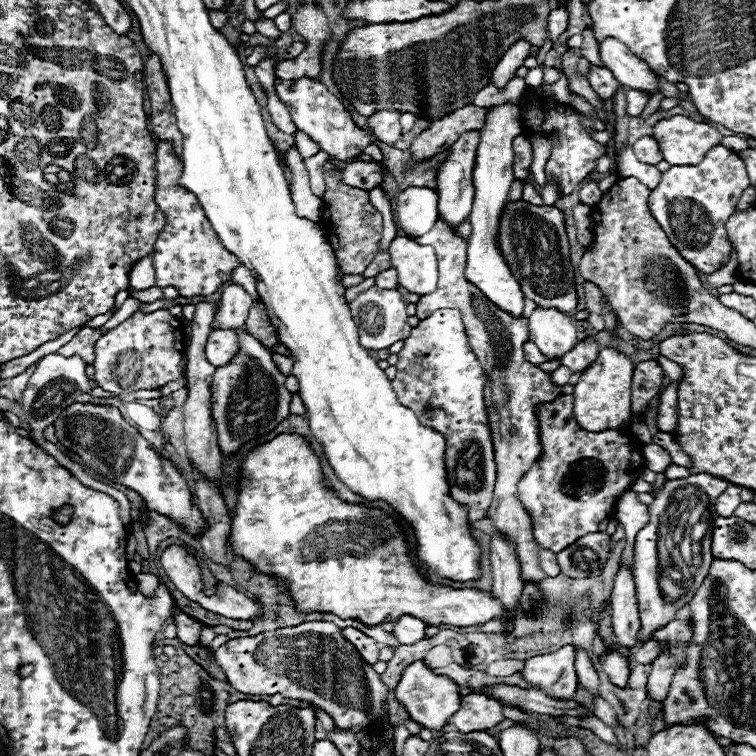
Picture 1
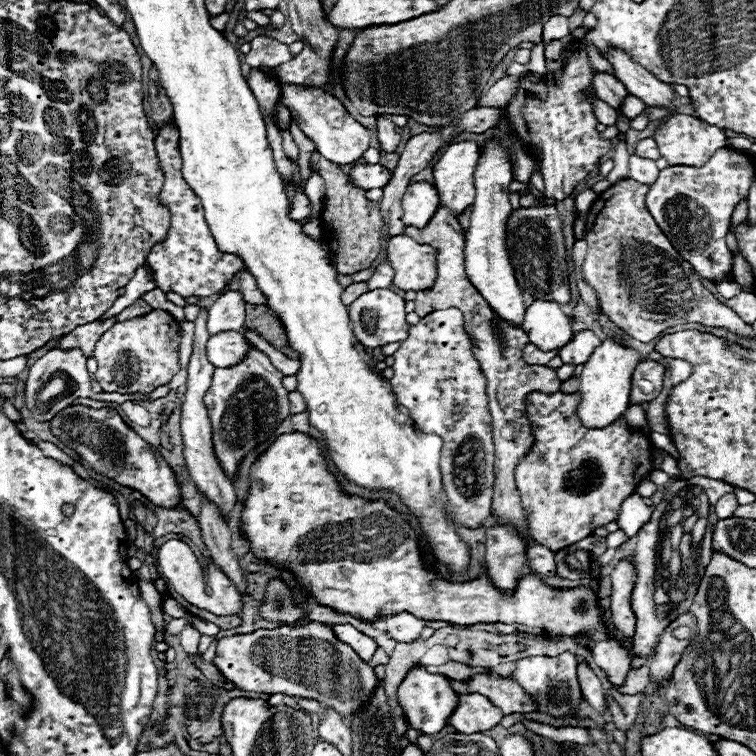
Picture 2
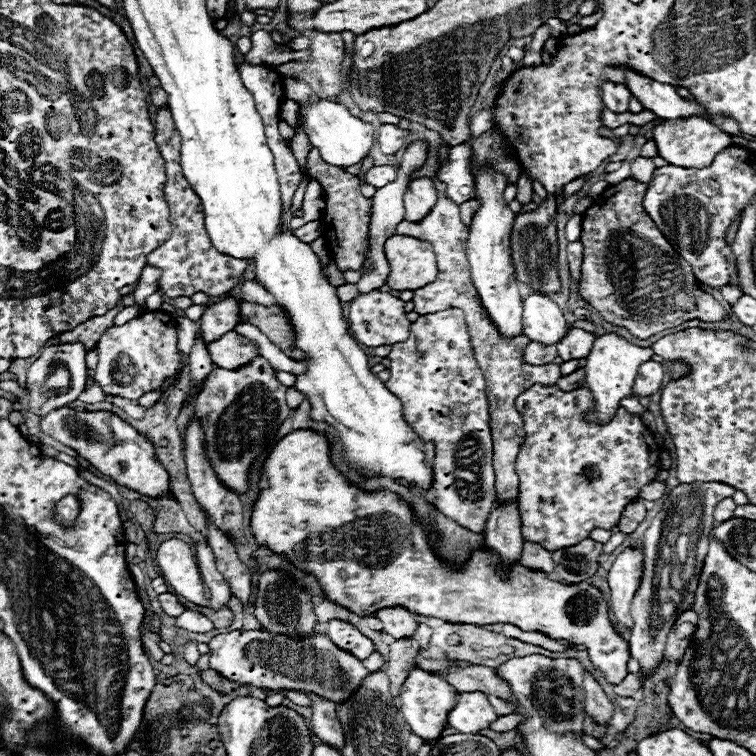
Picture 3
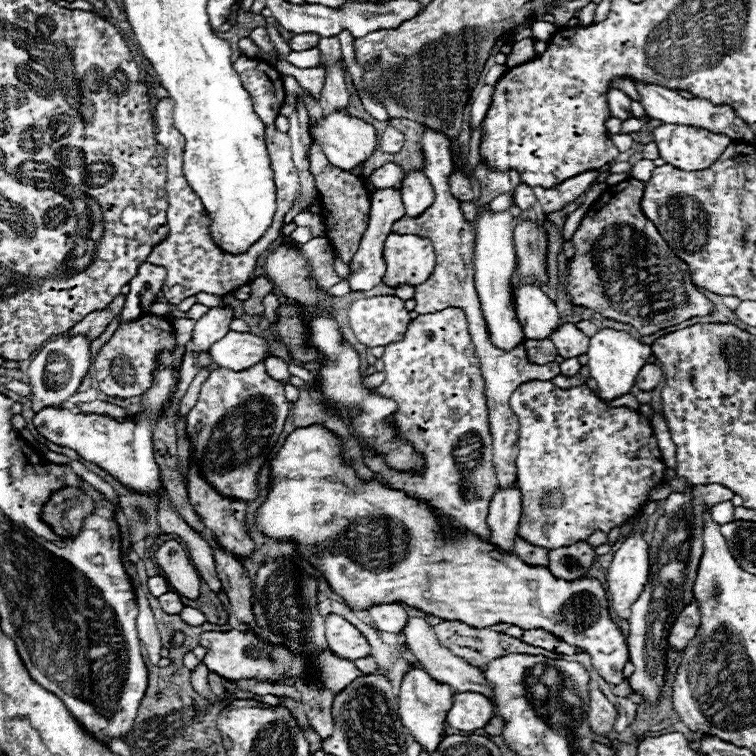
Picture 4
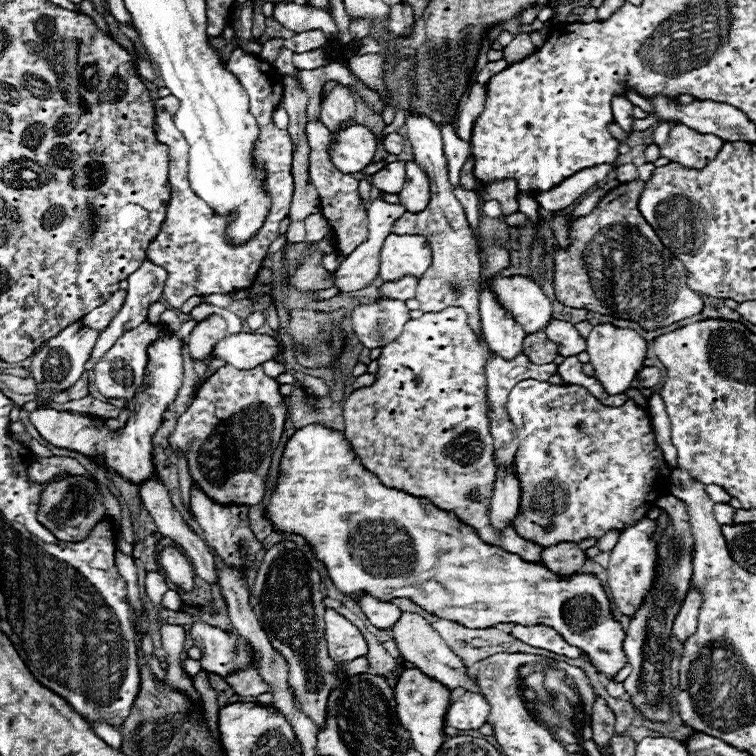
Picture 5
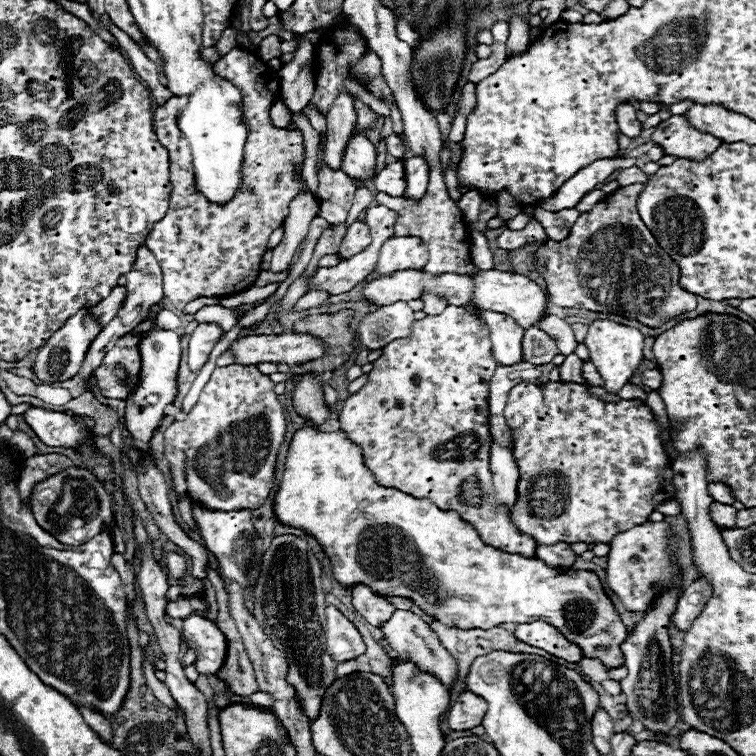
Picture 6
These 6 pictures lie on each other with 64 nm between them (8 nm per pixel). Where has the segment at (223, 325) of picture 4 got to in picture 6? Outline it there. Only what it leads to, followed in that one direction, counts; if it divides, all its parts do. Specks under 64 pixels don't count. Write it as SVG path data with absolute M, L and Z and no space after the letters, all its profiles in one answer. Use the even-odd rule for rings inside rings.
M198 324L194 328L194 332L190 334L190 342L188 342L188 368L192 372L196 372L198 368L202 368L208 358L210 352L214 348L214 344L224 336L224 330L218 324Z

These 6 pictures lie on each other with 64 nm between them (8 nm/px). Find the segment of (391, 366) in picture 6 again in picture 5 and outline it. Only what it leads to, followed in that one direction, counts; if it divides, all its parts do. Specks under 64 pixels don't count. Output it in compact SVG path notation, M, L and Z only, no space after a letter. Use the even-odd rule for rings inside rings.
M460 306L410 320L404 336L382 348L372 386L354 390L346 398L344 434L362 466L386 488L428 498L472 526L486 544L518 554L526 562L540 562L540 544L518 536L512 526L498 532L490 524L496 464L488 426L488 358L488 344L468 326Z

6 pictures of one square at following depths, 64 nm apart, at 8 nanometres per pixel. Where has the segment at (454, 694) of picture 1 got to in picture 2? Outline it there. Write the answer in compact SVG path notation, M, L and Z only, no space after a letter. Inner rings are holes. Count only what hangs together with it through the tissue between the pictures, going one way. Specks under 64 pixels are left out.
M422 666L412 668L398 688L398 702L404 710L408 724L426 736L438 734L448 724L448 716L456 710L456 700L458 694L452 690L450 680L442 674L430 674Z

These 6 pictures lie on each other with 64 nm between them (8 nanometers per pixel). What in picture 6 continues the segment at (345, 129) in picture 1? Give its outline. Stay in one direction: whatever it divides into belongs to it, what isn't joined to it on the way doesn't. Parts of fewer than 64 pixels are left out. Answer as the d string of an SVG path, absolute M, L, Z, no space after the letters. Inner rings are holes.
M354 134L342 158L342 170L354 180L368 182L376 176L374 166L376 166L376 148L366 136Z

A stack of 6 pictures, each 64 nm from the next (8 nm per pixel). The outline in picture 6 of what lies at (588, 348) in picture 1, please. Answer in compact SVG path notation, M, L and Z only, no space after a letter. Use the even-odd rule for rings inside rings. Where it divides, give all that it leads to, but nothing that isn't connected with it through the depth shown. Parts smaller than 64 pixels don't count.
M542 316L540 320L538 320L538 324L536 324L540 330L544 330L556 344L558 344L558 348L560 348L560 354L572 354L574 352L574 348L576 348L576 340L574 340L574 334L572 334L572 328L570 328L570 324L566 324L564 320L560 320L558 316Z

